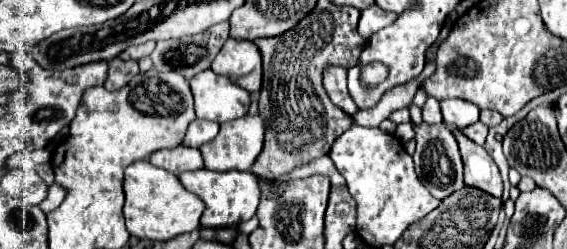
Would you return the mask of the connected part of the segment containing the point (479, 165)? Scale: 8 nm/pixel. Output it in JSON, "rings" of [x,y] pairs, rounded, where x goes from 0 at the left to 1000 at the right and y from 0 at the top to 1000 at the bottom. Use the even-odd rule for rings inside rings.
{"rings":[[[799,514],[810,602],[813,602],[813,635],[820,659],[820,739],[855,763],[869,787],[884,787],[887,771],[887,739],[884,739],[884,699],[877,683],[877,659],[869,651],[869,635],[859,618],[859,602],[845,578],[831,578],[831,562],[824,562],[810,514]]]}

